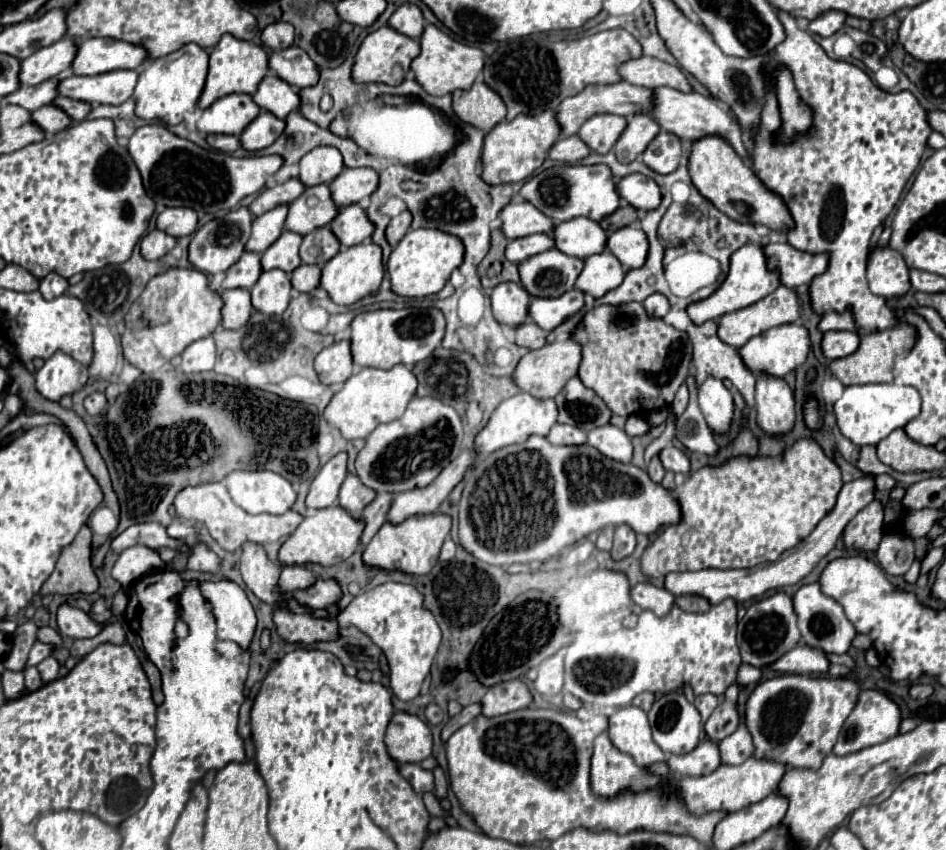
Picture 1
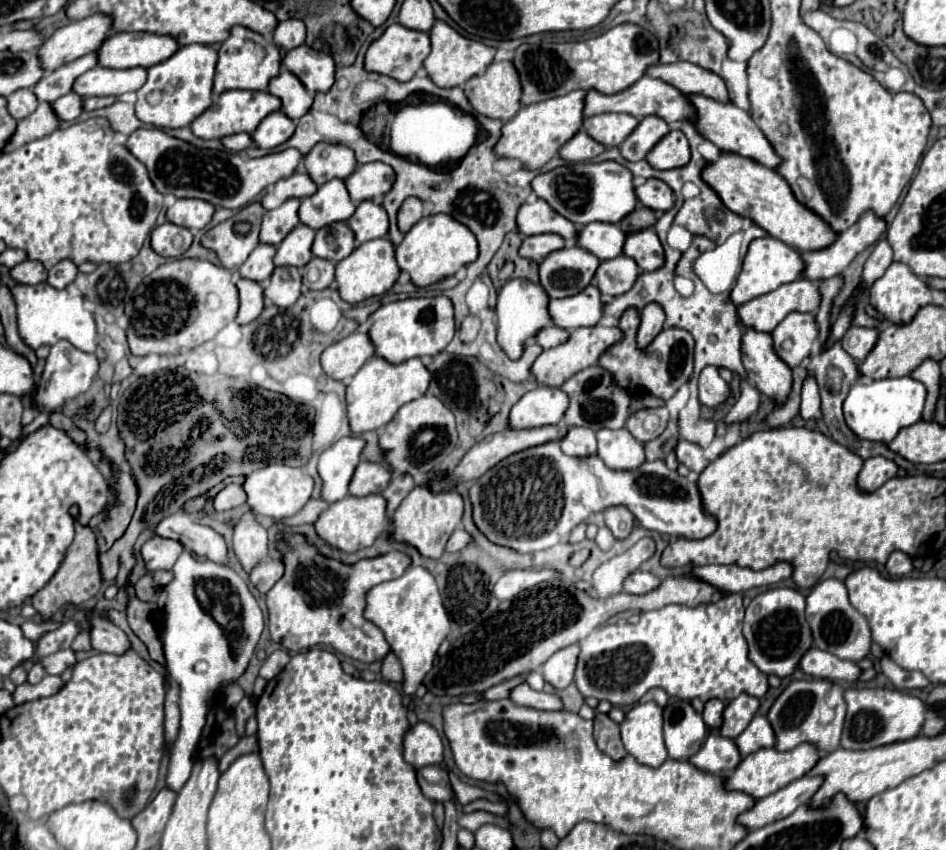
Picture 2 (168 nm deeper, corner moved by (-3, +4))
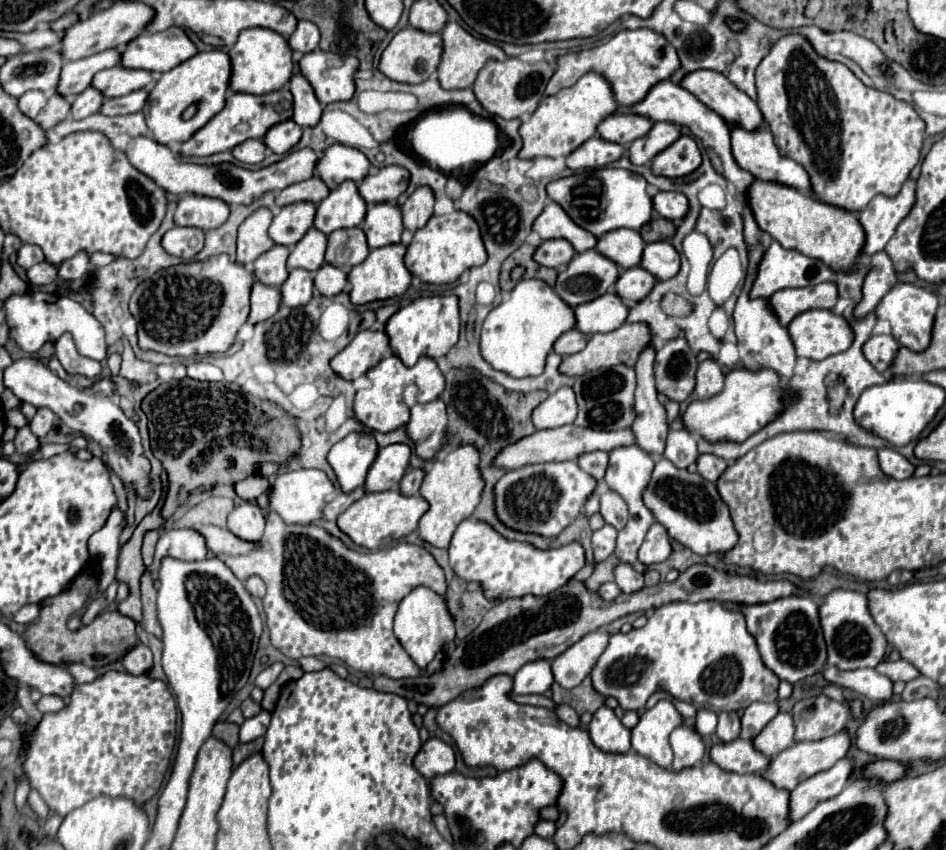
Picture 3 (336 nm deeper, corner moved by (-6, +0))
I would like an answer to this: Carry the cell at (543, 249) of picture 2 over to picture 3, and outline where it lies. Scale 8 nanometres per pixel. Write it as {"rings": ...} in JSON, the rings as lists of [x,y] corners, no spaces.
{"rings":[[[549,239],[545,241],[533,255],[533,259],[543,265],[543,267],[553,267],[559,269],[567,265],[575,257],[575,249],[569,241],[565,239]]]}

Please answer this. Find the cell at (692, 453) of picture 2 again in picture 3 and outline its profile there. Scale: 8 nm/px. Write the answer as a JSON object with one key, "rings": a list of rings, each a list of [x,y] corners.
{"rings":[[[699,455],[697,459],[697,471],[707,479],[707,481],[717,481],[725,469],[727,469],[727,461],[715,455]]]}

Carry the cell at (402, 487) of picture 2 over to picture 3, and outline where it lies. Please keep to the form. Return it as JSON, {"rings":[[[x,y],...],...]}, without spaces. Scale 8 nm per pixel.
{"rings":[[[409,469],[403,479],[401,479],[401,493],[405,495],[417,495],[419,493],[419,487],[421,487],[421,481],[425,477],[425,471],[423,469]]]}

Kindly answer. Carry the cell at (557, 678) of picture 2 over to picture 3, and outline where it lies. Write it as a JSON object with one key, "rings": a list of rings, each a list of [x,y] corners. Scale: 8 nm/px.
{"rings":[[[593,631],[581,637],[575,645],[571,645],[567,651],[553,659],[555,681],[565,689],[577,687],[591,673],[599,655],[605,651],[607,643],[609,643],[607,631]]]}

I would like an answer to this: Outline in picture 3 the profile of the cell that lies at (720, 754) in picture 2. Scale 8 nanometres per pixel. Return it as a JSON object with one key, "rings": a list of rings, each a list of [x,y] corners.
{"rings":[[[735,739],[733,743],[719,743],[711,749],[711,759],[725,771],[733,773],[765,773],[769,757],[755,749],[753,741]]]}

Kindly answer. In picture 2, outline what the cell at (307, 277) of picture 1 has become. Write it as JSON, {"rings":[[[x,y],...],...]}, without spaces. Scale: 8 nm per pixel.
{"rings":[[[314,257],[300,269],[302,285],[308,289],[326,289],[334,281],[334,263]]]}

